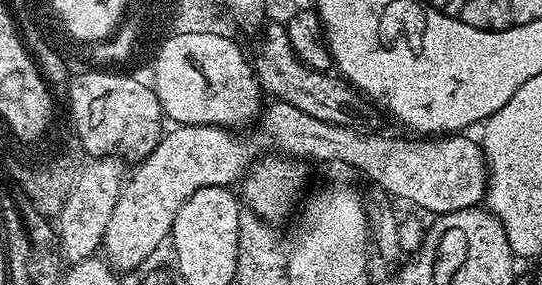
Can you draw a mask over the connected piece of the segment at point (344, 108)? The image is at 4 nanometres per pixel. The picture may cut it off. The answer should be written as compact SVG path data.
M271 21L266 30L266 39L258 50L256 73L259 83L267 95L282 102L290 102L304 113L315 118L317 123L325 118L350 118L350 110L358 106L354 102L354 87L341 76L328 74L321 70L313 70L299 60L290 46L283 23Z

